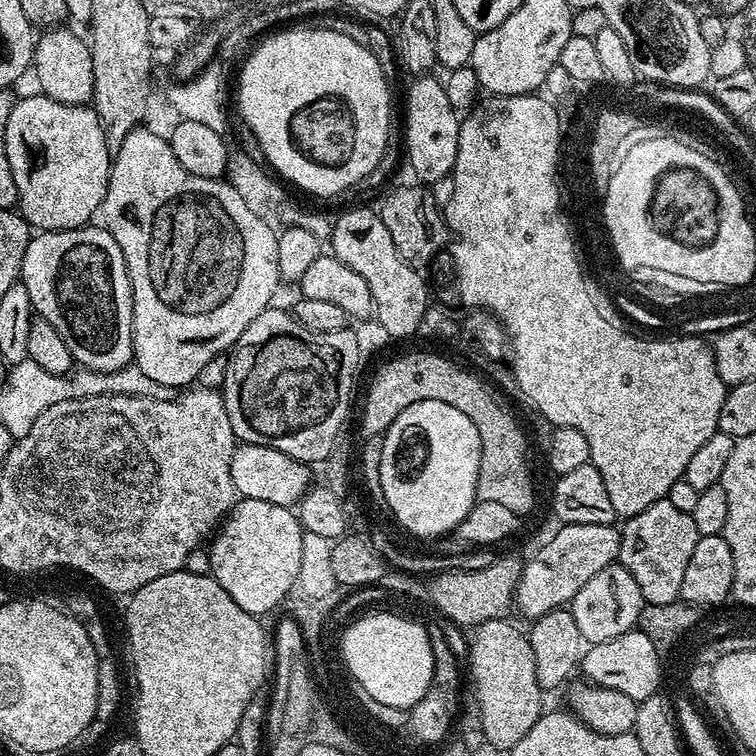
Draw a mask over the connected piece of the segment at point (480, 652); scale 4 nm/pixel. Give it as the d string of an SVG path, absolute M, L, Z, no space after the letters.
M508 618L487 620L475 629L476 637L472 640L474 698L482 714L482 734L489 749L507 750L522 742L545 707L540 697L542 689L534 674L534 650L530 650L527 635L520 633L510 621Z

